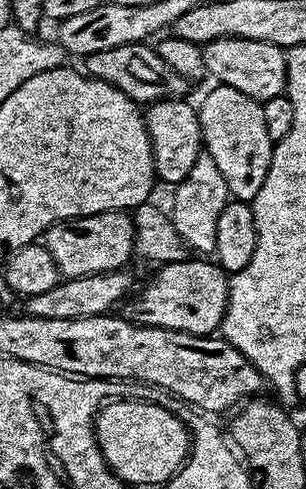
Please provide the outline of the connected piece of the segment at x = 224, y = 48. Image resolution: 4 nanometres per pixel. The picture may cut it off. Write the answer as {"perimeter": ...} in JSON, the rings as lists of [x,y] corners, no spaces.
{"perimeter":[[[219,38],[213,42],[203,43],[202,49],[204,51],[204,59],[206,60],[206,68],[208,74],[211,77],[216,77],[215,81],[221,86],[229,86],[230,88],[238,88],[238,92],[242,92],[246,96],[250,96],[256,102],[263,104],[266,100],[270,100],[274,96],[285,93],[288,84],[288,60],[285,51],[281,47],[275,46],[274,44],[266,44],[262,40],[246,40],[245,38]]]}

